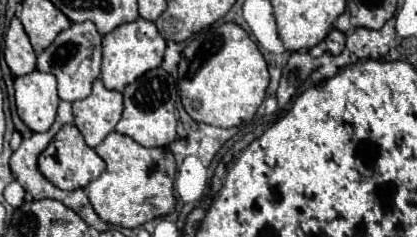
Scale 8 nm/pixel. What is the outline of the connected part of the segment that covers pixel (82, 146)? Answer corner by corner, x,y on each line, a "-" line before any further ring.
75,125
61,127
61,131
55,135
55,139
49,143
49,147
39,157
39,171
53,185
57,185
59,189
65,189
65,191
85,187
89,181
97,179
103,173
103,169
105,169
103,159
91,147
87,147
87,143
83,141
83,135
79,133
79,129

